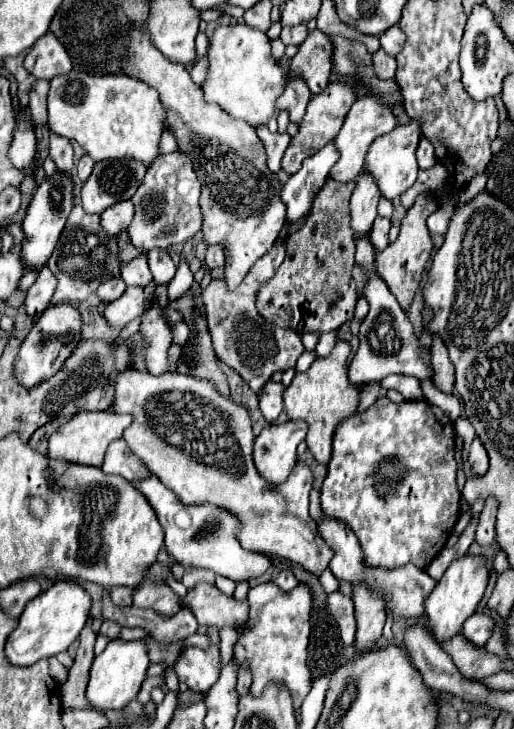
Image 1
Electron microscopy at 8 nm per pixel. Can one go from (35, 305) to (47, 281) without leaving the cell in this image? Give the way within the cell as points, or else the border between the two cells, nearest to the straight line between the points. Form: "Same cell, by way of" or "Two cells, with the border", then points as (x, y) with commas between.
Same cell, by way of (38, 300)

